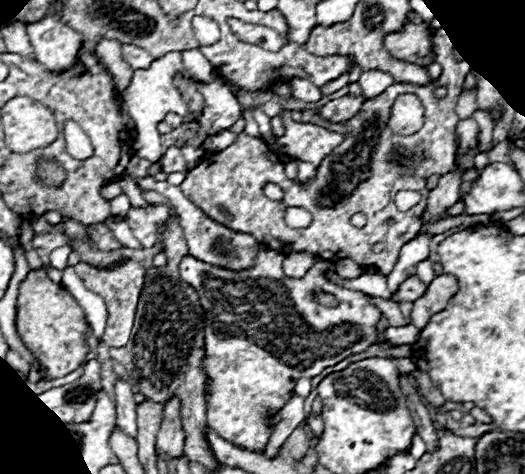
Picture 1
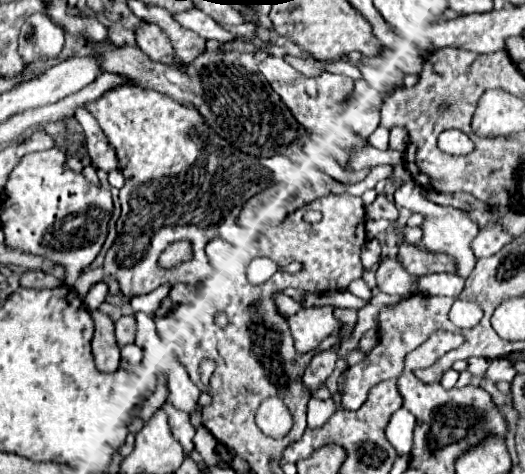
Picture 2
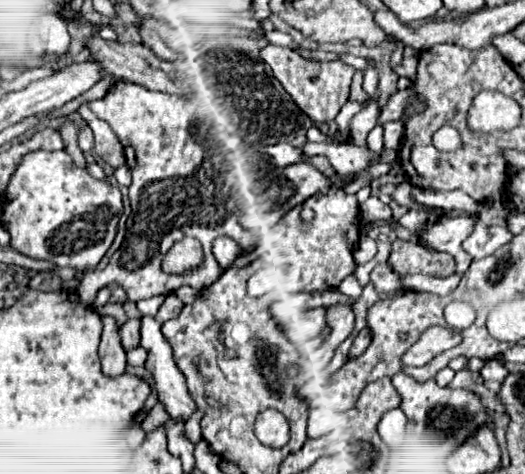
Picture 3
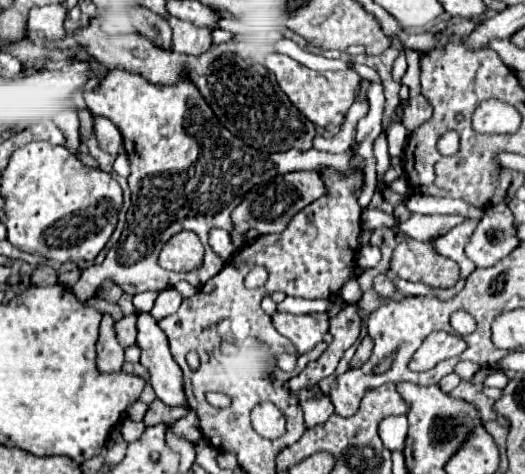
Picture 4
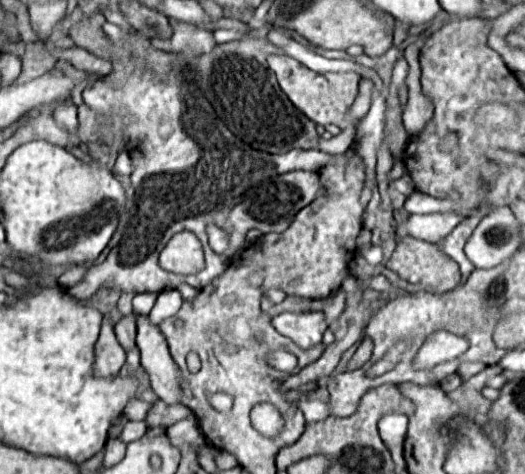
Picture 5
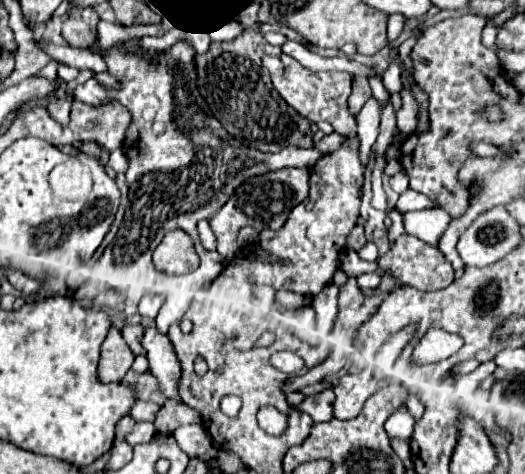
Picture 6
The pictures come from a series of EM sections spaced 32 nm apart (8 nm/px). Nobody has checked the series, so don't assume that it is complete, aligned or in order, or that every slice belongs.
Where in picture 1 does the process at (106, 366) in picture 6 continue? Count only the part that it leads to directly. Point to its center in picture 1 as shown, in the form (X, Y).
(437, 293)

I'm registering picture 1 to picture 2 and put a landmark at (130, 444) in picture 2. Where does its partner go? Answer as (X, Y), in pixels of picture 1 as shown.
(514, 213)

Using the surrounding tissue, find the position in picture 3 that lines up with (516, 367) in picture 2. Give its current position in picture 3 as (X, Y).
(509, 366)

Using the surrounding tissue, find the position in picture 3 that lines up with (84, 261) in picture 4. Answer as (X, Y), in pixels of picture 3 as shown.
(87, 268)

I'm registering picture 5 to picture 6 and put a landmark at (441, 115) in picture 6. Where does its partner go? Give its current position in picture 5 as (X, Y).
(448, 117)

